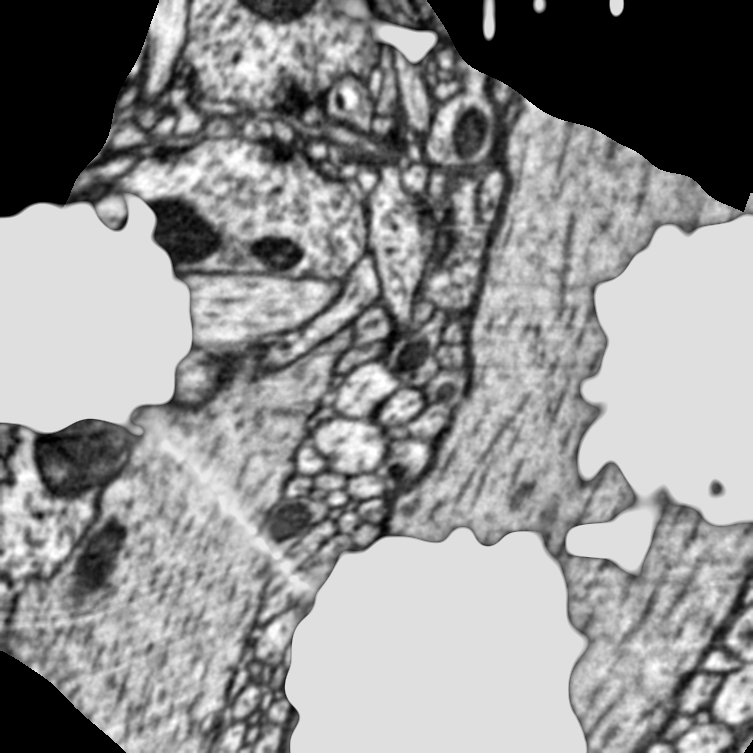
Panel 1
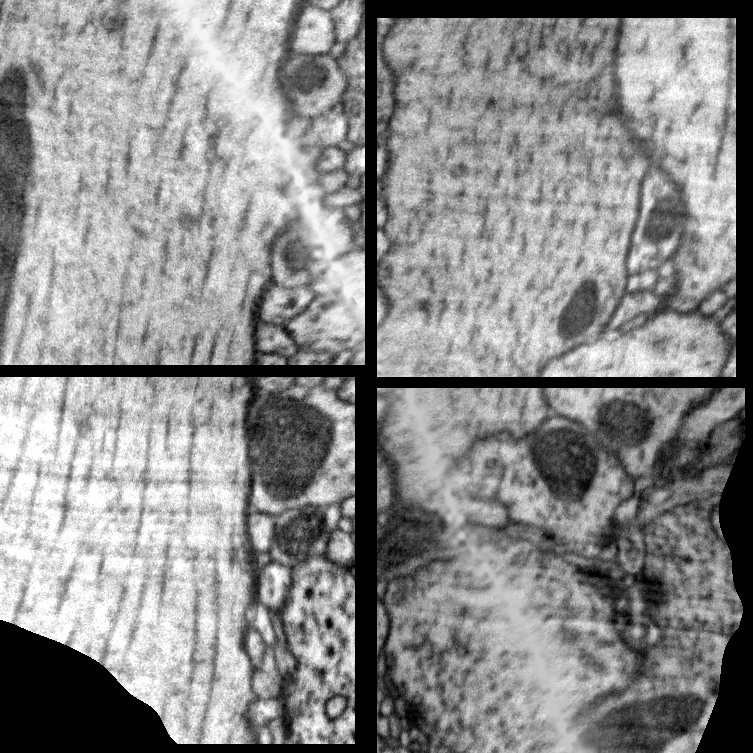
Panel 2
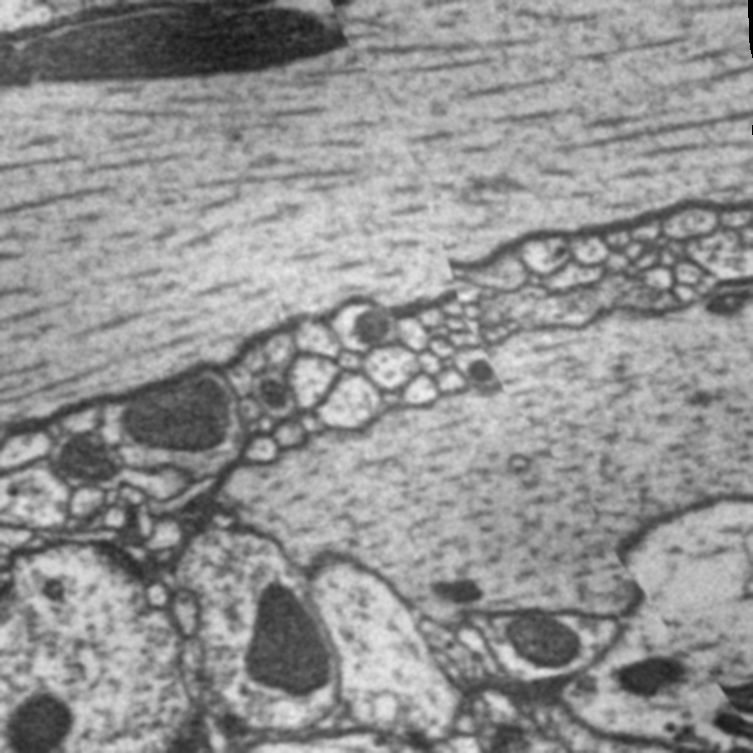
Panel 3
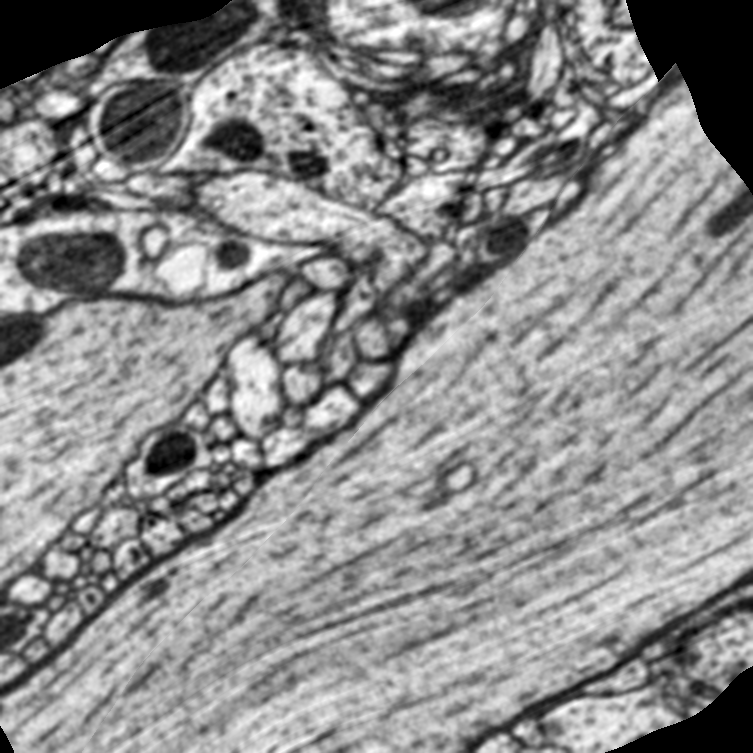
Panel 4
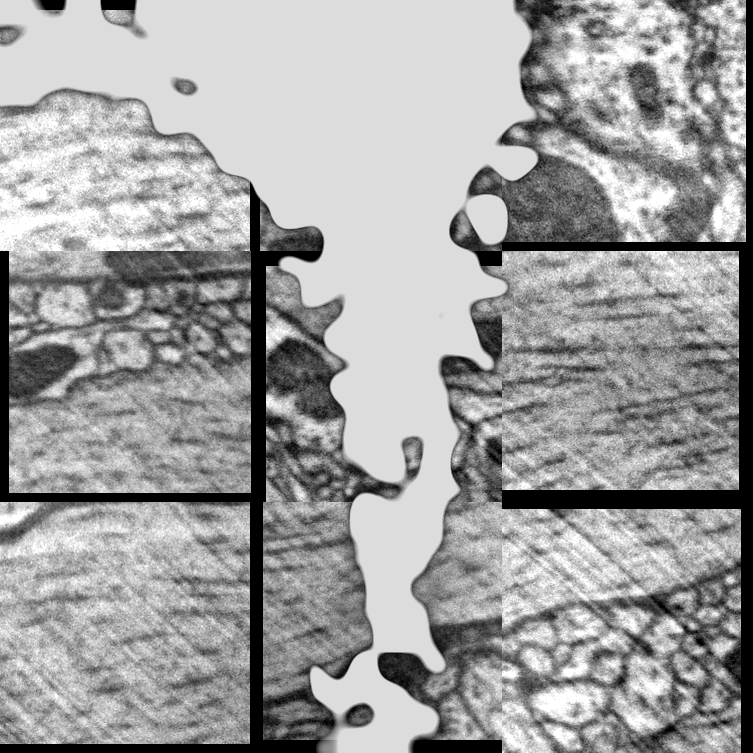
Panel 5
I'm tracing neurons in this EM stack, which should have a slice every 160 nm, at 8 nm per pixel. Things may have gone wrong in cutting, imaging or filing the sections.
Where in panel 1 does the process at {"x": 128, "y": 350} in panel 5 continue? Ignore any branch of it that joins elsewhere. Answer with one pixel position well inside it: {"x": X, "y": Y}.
{"x": 278, "y": 631}

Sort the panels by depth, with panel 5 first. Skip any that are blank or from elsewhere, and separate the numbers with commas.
5, 4, 1, 3, 2

